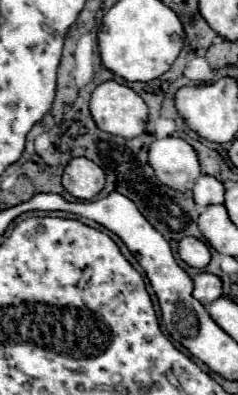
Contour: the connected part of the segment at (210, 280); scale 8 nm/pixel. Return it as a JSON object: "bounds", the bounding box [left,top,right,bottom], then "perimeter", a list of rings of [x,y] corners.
{"bounds":[193,273,221,305],"perimeter":[[[199,273],[193,279],[193,297],[203,305],[211,305],[221,297],[221,279],[211,273]]]}

